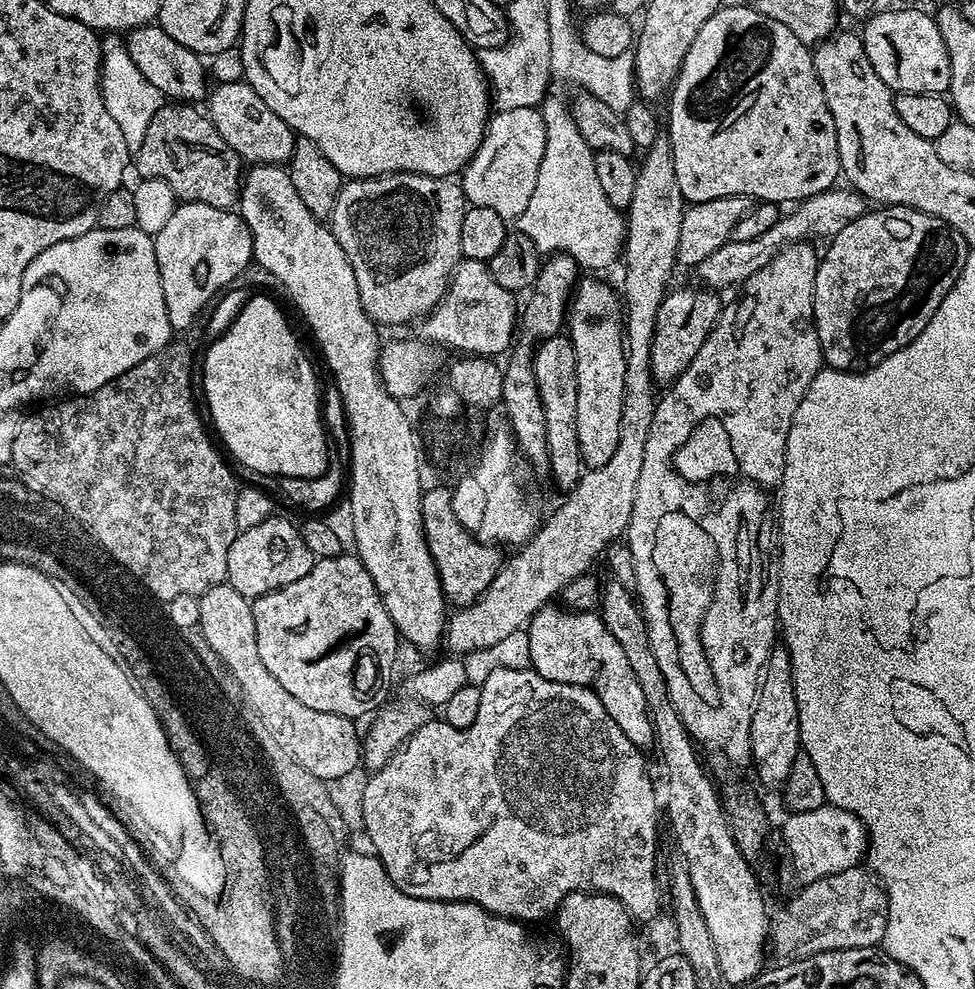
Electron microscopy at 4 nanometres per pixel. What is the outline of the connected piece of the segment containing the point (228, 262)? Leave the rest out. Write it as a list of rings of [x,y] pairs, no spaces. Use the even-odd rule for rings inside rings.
[[[203,202],[177,203],[174,214],[160,232],[155,233],[158,274],[162,278],[162,294],[166,298],[166,314],[170,314],[170,326],[174,330],[188,328],[196,315],[215,298],[216,292],[232,284],[253,263],[252,235],[239,211],[206,206]]]

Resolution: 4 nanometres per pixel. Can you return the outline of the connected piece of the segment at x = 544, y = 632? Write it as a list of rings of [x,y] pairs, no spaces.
[[[549,602],[532,615],[526,625],[528,632],[528,656],[532,659],[531,671],[550,682],[562,682],[589,688],[606,706],[606,714],[618,722],[618,730],[644,750],[653,743],[652,720],[648,716],[646,698],[642,698],[642,686],[630,670],[626,653],[596,612],[573,612]]]

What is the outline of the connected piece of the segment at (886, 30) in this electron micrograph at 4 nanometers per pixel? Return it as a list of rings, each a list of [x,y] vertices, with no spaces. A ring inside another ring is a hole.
[[[915,6],[906,8],[890,8],[863,21],[862,39],[866,58],[870,58],[870,66],[874,66],[874,74],[886,82],[886,86],[894,94],[922,94],[923,92],[947,93],[950,86],[950,54],[946,54],[946,42],[942,42],[942,34],[938,30],[935,19]]]

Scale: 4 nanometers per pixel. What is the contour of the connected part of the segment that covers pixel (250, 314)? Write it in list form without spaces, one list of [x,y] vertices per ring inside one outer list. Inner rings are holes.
[[[252,296],[240,308],[240,313],[232,320],[232,325],[213,342],[208,348],[208,353],[204,356],[204,396],[208,399],[208,412],[212,415],[211,427],[216,427],[215,435],[220,435],[219,443],[232,451],[231,459],[237,460],[240,464],[245,464],[252,472],[261,472],[264,476],[289,476],[290,478],[314,478],[326,470],[330,459],[328,453],[328,440],[324,437],[324,420],[320,417],[320,388],[316,385],[316,372],[312,369],[312,364],[308,361],[308,356],[304,353],[304,348],[300,345],[298,337],[292,333],[292,328],[288,325],[288,320],[284,317],[284,312],[268,296]]]

